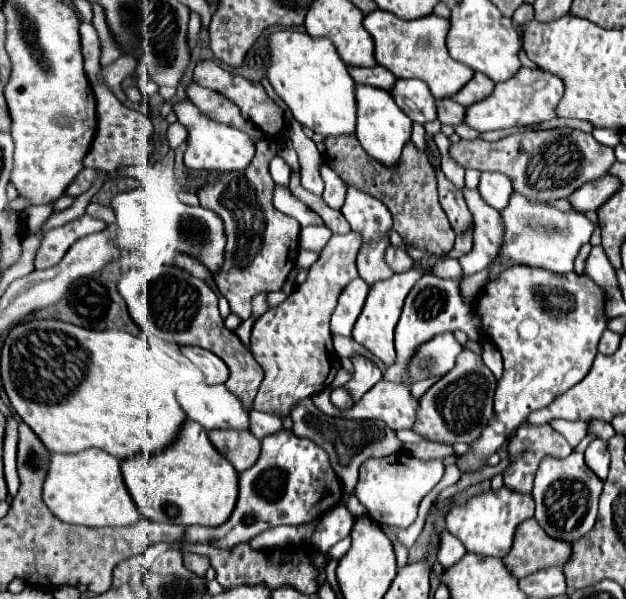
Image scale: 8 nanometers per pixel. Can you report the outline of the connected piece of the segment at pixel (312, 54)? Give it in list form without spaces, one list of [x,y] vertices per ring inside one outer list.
[[[274,31],[266,39],[268,67],[266,75],[276,95],[288,105],[300,125],[310,127],[320,135],[346,135],[354,133],[356,125],[356,99],[354,81],[346,63],[338,57],[334,45],[326,37],[312,37],[300,31]]]

